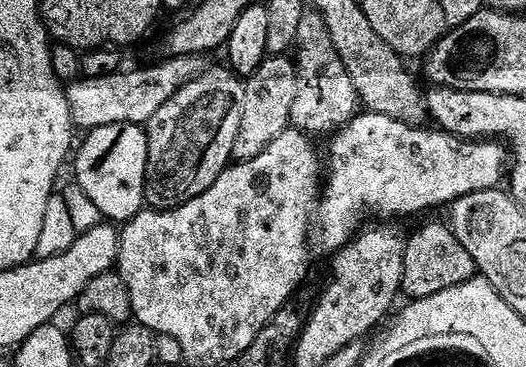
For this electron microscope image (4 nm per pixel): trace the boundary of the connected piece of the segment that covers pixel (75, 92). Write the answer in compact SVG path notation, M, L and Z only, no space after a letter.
M200 54L165 59L165 62L137 69L124 70L113 76L83 77L80 81L70 82L66 88L68 106L74 126L82 132L89 132L112 123L129 122L132 125L147 125L155 112L167 103L176 91L187 82L193 81L207 68Z

